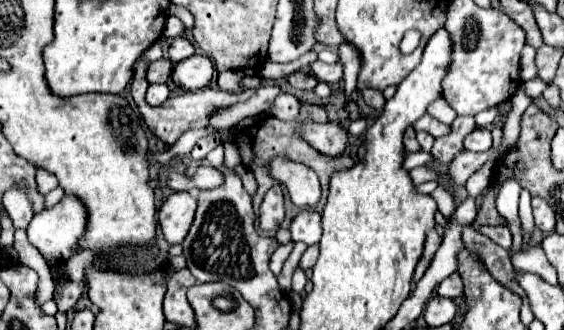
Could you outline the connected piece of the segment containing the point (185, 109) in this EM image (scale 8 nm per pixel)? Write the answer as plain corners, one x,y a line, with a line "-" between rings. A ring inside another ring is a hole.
140,56
134,64
132,98
134,98
134,102
138,104
138,110
140,110
140,114
142,114
142,118
144,118
144,122
146,122
148,130
150,130
156,138
160,138
166,146
172,146
186,130
204,128
204,126
208,124
208,118
210,118
210,114
212,114
214,110
232,106
232,104
236,104
236,102
246,102
246,100
256,92
256,90
248,88
248,90
242,90
242,92
238,92
238,94
232,94
232,92
224,92
224,90
210,90
210,88
206,88
206,90
198,90
198,92
186,92
186,94
182,94
182,96
170,96
162,106
152,108
152,106
148,106
148,102
146,102
145,99
145,89
149,86
145,78
148,65
149,62
144,56

